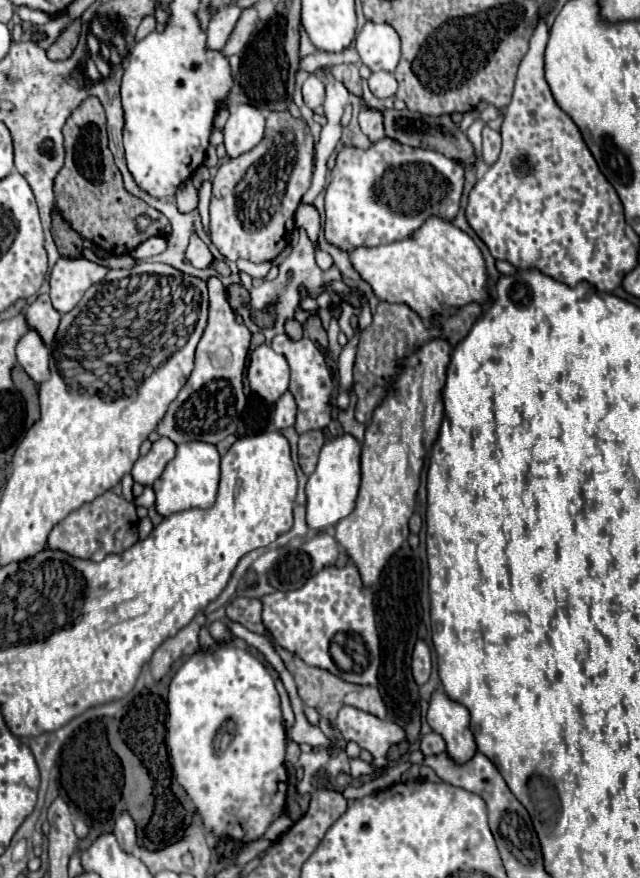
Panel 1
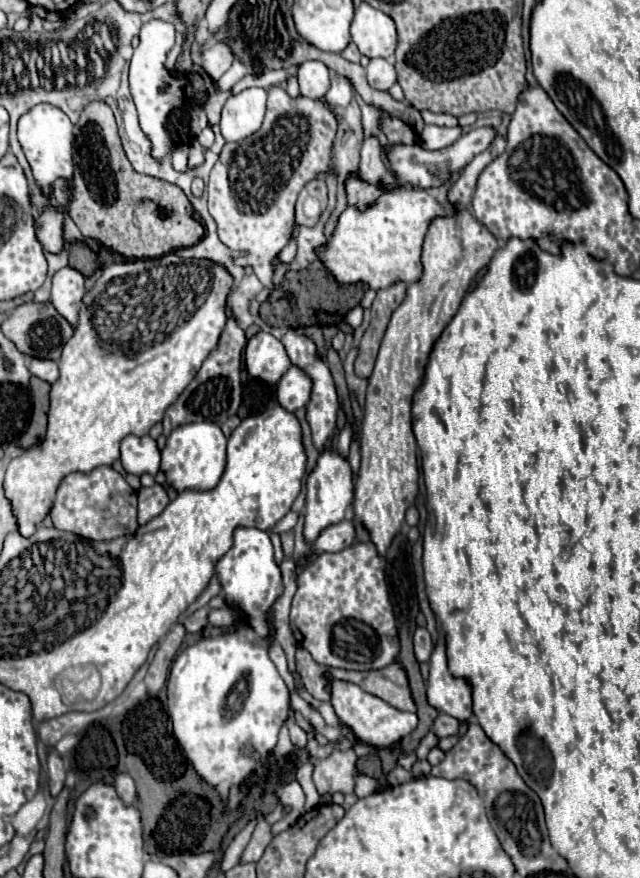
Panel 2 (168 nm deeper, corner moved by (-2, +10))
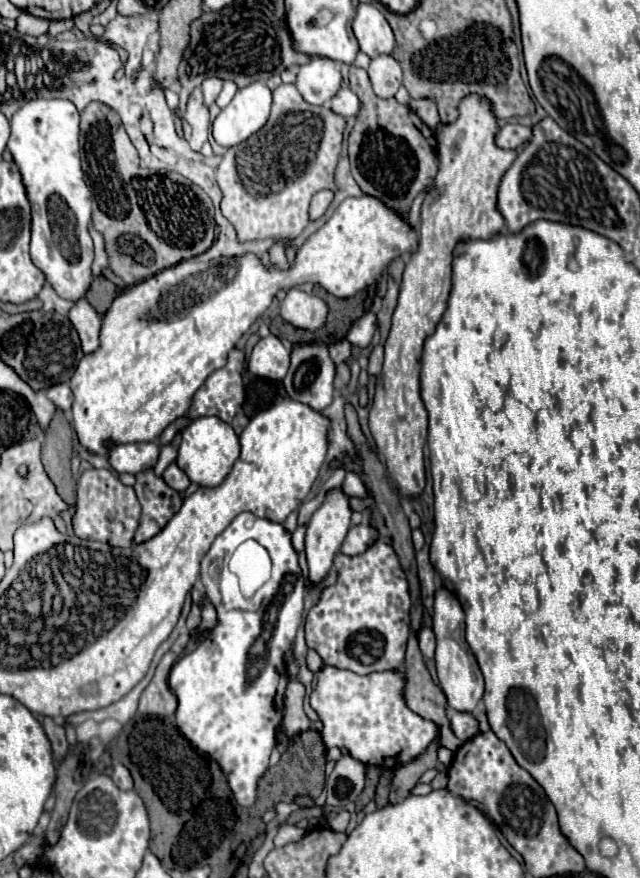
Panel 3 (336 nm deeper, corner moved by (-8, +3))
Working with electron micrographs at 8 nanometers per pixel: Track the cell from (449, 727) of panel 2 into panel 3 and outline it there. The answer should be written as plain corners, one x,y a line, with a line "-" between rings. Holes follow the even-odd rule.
456,711
456,713
452,713
450,723
452,723
454,735
458,739
462,739
462,741
468,741
468,739
472,739
478,733
478,721
476,721
476,717
472,713

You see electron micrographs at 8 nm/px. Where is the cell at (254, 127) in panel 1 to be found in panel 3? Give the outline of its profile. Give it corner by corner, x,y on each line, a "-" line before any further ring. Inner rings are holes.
264,83
240,87
212,123
212,137
222,147
234,147
264,127
270,115
272,91

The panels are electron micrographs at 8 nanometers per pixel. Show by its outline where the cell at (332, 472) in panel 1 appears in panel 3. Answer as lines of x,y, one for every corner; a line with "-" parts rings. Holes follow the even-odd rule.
332,489
326,495
320,509
312,515
312,519
308,523
308,531
306,531
306,557
308,557
308,567
310,567
308,589
316,587
332,569
334,557
340,551
340,545
350,529
350,515
352,515
352,511
348,507
348,497
340,489

